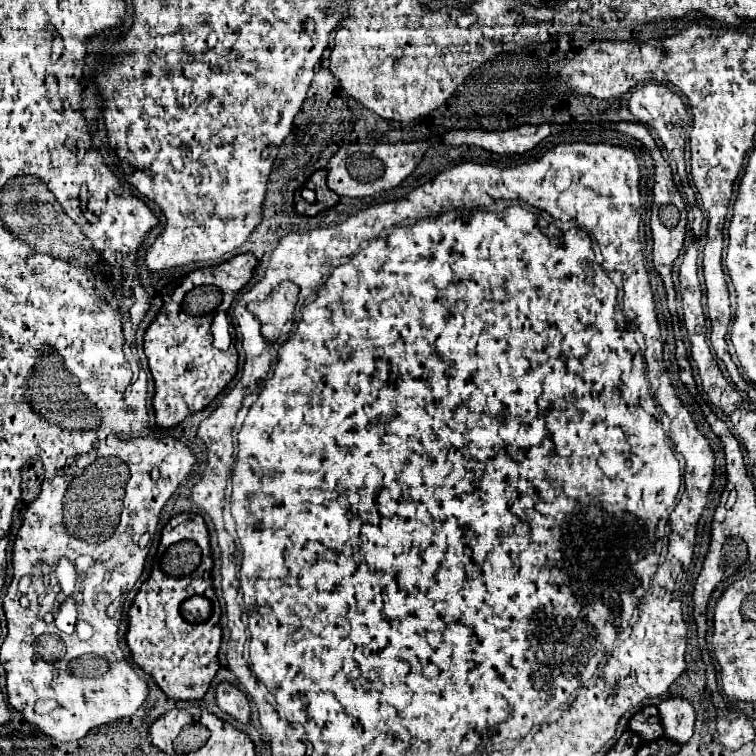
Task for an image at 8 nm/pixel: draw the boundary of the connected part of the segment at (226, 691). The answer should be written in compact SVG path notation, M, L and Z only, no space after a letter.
M220 683L216 689L216 705L240 723L248 723L250 707L246 695L230 683Z

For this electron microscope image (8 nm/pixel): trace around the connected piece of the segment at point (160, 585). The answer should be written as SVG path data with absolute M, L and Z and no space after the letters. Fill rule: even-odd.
M181 513L172 517L162 530L158 552L154 558L157 560L159 554L164 554L166 547L170 547L170 543L178 543L182 540L192 540L198 543L198 547L202 547L202 563L198 565L198 571L194 571L194 575L186 575L186 579L170 579L170 575L162 575L162 571L158 571L158 567L152 567L152 581L144 581L142 589L138 591L138 595L134 597L134 603L128 611L128 633L126 633L126 643L132 651L132 659L138 667L144 669L144 673L148 673L156 685L166 693L166 697L174 699L174 701L198 701L204 697L204 693L210 687L212 677L218 671L218 649L220 649L220 641L222 641L222 629L218 627L218 619L220 619L220 607L216 603L216 599L212 599L212 579L210 579L210 569L212 569L212 559L210 559L210 547L208 547L208 531L206 525L202 521L200 515L192 515L192 513ZM192 595L208 595L210 601L214 603L214 611L210 615L208 621L204 623L188 623L182 619L180 615L180 603Z

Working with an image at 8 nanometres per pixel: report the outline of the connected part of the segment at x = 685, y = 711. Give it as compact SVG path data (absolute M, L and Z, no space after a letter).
M680 697L666 699L658 705L658 711L660 711L660 723L666 739L674 739L674 743L682 745L692 737L696 713L686 699Z

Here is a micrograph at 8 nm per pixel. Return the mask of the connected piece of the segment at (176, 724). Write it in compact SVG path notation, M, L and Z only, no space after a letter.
M174 709L174 711L164 713L150 727L152 745L156 745L160 751L164 751L169 755L175 754L173 741L186 723L194 723L192 713L186 711L186 709Z

